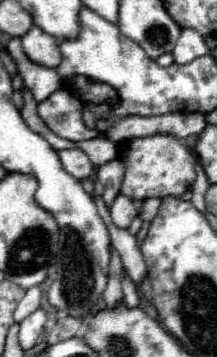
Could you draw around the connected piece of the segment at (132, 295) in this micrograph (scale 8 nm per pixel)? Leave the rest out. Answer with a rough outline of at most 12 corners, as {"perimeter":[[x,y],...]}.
{"perimeter":[[122,278],[122,292],[128,308],[140,304],[136,284]]}

